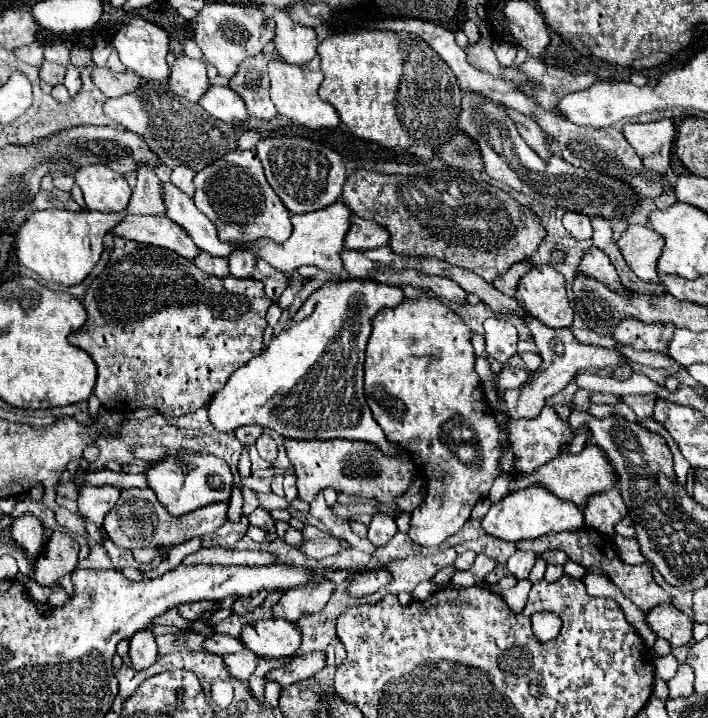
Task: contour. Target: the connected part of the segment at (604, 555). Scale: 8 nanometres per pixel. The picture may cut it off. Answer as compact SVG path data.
M584 527L584 529L578 529L578 531L562 531L562 533L550 533L546 537L540 537L540 539L532 539L532 541L518 541L516 543L518 549L522 551L532 551L536 555L544 553L544 551L550 551L550 549L560 549L568 555L570 561L578 563L578 565L584 565L584 567L600 567L602 573L606 573L612 583L624 593L626 599L630 599L632 603L636 603L642 611L648 611L650 607L654 605L660 605L660 603L670 603L670 595L660 587L656 585L654 577L652 577L652 569L648 565L628 565L624 563L618 553L616 553L616 547L614 547L614 541L612 537L596 531L596 529L590 529L590 527Z

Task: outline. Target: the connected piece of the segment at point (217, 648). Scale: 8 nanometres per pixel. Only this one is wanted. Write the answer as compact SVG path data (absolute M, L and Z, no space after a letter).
M216 633L214 637L206 639L204 649L210 651L210 653L216 653L216 655L232 655L232 653L244 651L246 647L244 647L244 643L240 643L240 639L236 639L236 637Z

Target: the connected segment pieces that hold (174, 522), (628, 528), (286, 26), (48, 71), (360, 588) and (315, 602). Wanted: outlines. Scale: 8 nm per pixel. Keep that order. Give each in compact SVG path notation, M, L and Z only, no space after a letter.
M126 489L120 493L118 503L108 511L104 517L104 529L110 535L110 539L124 549L142 549L142 547L170 547L184 543L192 537L204 537L208 533L214 533L218 527L226 523L226 509L228 503L212 503L204 509L190 511L188 515L168 515L164 511L164 505L156 499L156 493L152 489Z
M628 515L616 525L616 533L622 537L628 537L628 539L636 539L636 529L634 529L632 519L628 519Z
M270 7L270 13L264 13L276 22L276 37L274 45L276 51L286 59L286 63L304 65L312 61L316 55L316 31L312 27L304 27L300 23L294 23L282 9Z
M44 61L42 67L40 67L40 79L48 85L60 85L62 79L64 79L64 73L66 69L58 63L50 63L50 61Z
M368 569L368 571L358 571L352 575L352 579L346 585L346 591L352 597L364 597L364 595L372 595L378 589L386 587L392 581L392 575L388 575L388 571L384 569Z
M324 581L318 587L296 587L292 591L286 591L280 597L280 601L272 607L272 617L296 623L302 615L322 611L332 591L334 591L332 581Z

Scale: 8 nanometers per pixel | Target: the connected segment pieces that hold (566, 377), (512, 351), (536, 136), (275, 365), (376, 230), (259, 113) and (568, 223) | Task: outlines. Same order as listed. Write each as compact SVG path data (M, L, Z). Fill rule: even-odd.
M524 315L522 321L524 321L524 325L530 329L530 333L534 337L534 343L536 343L536 347L540 351L540 357L542 357L542 365L538 367L538 371L534 371L530 375L528 383L520 385L518 389L512 389L512 391L504 393L504 403L506 403L508 415L512 419L538 417L542 407L544 407L546 397L563 390L582 369L588 369L588 367L594 367L594 369L616 367L618 363L622 363L626 359L624 353L618 347L600 347L600 345L580 343L570 329L550 329L532 315Z
M490 317L484 321L484 341L486 341L486 353L488 357L496 359L498 363L506 363L510 357L516 355L516 343L518 343L518 331L508 319Z
M506 107L506 111L508 111L508 117L514 121L514 125L516 125L520 137L522 137L522 139L524 139L524 141L526 141L542 159L546 159L546 157L550 157L550 155L554 153L552 147L546 145L544 133L540 131L540 127L536 127L536 123L534 123L532 117L520 115L520 111L508 109L508 107Z
M350 277L350 279L332 279L332 281L326 281L320 289L316 289L308 299L306 299L306 303L298 309L298 313L288 321L288 325L280 331L280 335L276 335L274 339L272 339L272 343L264 349L264 353L262 355L258 355L258 357L254 357L254 359L250 359L244 367L240 367L240 369L236 369L234 371L234 375L228 379L228 383L212 397L212 401L210 401L210 405L208 405L208 417L210 417L210 421L212 421L212 425L214 425L214 429L218 431L218 433L228 433L228 431L236 431L238 427L242 427L242 425L260 425L260 427L264 427L264 429L270 429L270 431L274 431L274 433L278 433L280 437L284 437L284 439L300 439L300 441L314 441L314 439L322 439L322 441L326 441L326 439L336 439L336 437L340 437L340 439L358 439L358 441L368 441L368 443L374 443L376 447L380 447L386 455L396 455L398 451L396 451L396 447L386 439L386 435L384 435L384 431L380 429L380 425L374 421L374 417L372 417L372 411L370 411L370 407L368 407L368 403L366 403L366 397L364 397L364 359L366 359L366 345L368 345L368 337L370 337L370 333L372 333L372 319L374 319L374 315L378 315L382 309L386 309L386 307L396 307L396 303L400 303L404 299L404 293L402 293L402 289L400 287L388 287L386 283L372 283L372 279L354 279L354 277Z
M358 215L352 217L350 231L344 239L346 249L378 249L384 245L388 245L388 231L384 227Z
M260 53L256 57L248 57L240 67L238 73L230 79L232 89L236 89L242 99L246 99L248 113L256 119L274 119L276 107L268 97L268 63L270 59L280 59L274 53Z
M568 211L564 215L564 227L566 231L574 237L574 239L590 239L592 237L592 225L590 225L590 217L580 215L580 213L572 213Z

